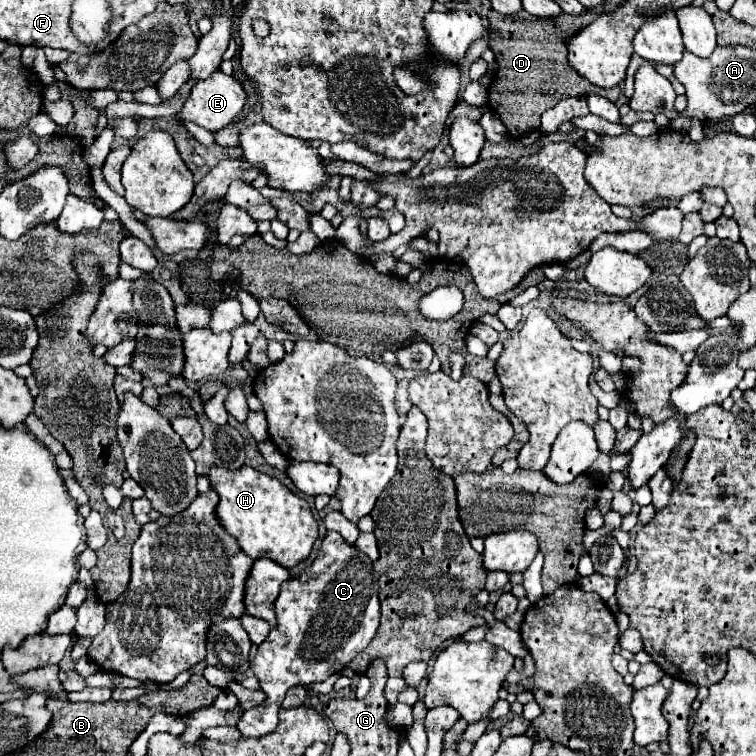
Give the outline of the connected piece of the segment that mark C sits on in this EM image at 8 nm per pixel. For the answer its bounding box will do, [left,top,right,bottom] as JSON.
[236,532,380,738]

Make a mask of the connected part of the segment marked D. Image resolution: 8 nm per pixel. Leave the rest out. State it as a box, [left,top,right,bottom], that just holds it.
[488,6,600,138]

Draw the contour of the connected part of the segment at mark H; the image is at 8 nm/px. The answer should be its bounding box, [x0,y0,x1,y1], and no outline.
[210,466,318,568]

